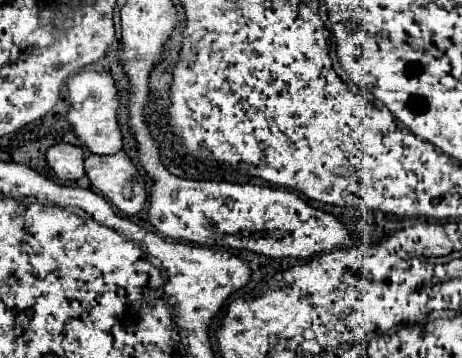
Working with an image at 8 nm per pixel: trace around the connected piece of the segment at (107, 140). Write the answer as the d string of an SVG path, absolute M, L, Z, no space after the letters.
M78 72L68 78L68 102L70 110L66 112L66 120L70 122L72 132L92 154L116 154L122 150L122 132L116 126L116 86L112 74L100 72Z

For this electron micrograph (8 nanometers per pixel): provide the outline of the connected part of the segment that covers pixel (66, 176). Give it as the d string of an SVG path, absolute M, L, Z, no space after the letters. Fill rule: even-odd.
M60 142L46 150L46 162L60 180L78 180L84 176L84 154L78 146Z

